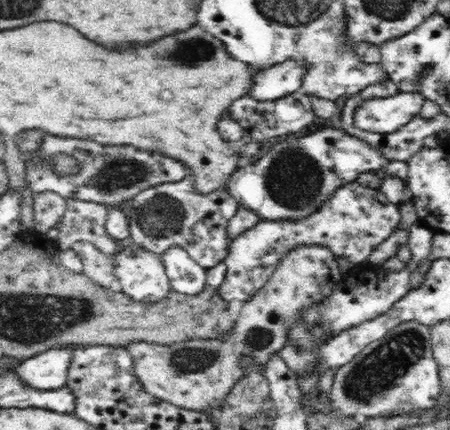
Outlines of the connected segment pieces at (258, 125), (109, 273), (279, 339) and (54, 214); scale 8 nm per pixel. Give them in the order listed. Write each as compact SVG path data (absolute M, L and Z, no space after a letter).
M301 89L284 95L276 100L260 102L244 95L228 108L232 114L236 114L236 120L240 126L248 132L252 141L265 142L272 136L284 136L292 132L300 132L302 128L310 126L316 118L310 95Z
M77 241L71 249L83 262L83 274L99 286L110 288L115 280L113 261L88 242Z
M297 245L276 264L276 271L266 285L243 303L230 336L224 342L189 340L172 345L158 345L140 340L124 349L133 359L132 368L143 389L150 396L191 411L219 408L234 384L242 378L239 357L250 355L265 366L274 351L287 345L288 326L298 310L320 302L340 282L341 273L334 255L326 246Z
M46 190L34 195L34 211L36 211L36 231L46 234L57 227L60 218L66 214L67 200L57 192Z

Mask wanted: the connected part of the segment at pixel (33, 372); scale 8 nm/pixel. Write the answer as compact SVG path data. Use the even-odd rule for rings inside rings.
M76 344L53 347L24 359L15 370L26 384L38 390L58 390L67 382L68 371L79 347Z

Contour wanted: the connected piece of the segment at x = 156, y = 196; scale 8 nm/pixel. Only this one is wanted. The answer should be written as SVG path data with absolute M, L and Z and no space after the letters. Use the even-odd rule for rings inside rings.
M188 174L178 182L165 182L143 190L127 201L131 220L129 243L160 256L170 248L182 248L206 270L224 262L233 241L228 239L230 220L244 207L225 187L210 194L200 194L195 185L195 178Z

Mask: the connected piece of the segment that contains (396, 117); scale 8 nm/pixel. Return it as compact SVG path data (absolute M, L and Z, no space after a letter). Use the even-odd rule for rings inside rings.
M402 92L394 94L394 96L382 98L370 98L364 100L356 106L354 114L352 114L353 125L357 129L368 131L371 133L393 133L396 132L404 123L408 122L414 114L420 112L422 103L426 100L423 92Z

